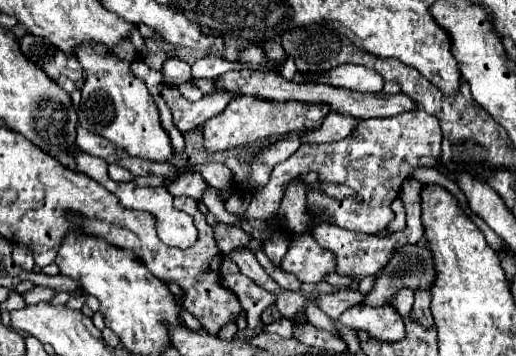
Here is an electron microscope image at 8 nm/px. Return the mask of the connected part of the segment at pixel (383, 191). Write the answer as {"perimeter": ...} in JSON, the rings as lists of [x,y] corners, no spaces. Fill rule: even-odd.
{"perimeter":[[[422,108],[414,111],[401,113],[396,117],[386,117],[386,119],[364,119],[358,123],[358,127],[352,131],[342,141],[330,143],[328,153],[320,155],[320,145],[302,145],[290,159],[278,163],[272,169],[270,181],[266,183],[264,189],[260,189],[248,209],[242,213],[244,219],[260,219],[266,221],[272,217],[272,211],[278,207],[274,203],[274,195],[282,195],[284,187],[298,175],[318,173],[318,181],[330,181],[330,183],[342,183],[352,187],[358,195],[348,197],[348,199],[332,199],[326,197],[320,189],[318,183],[310,185],[308,191],[308,211],[310,213],[322,213],[326,217],[334,217],[334,223],[338,227],[346,227],[350,231],[362,231],[362,233],[378,233],[382,231],[392,219],[394,213],[390,209],[390,203],[400,195],[402,183],[412,175],[416,167],[434,167],[436,157],[440,155],[440,143],[442,143],[442,132],[438,119],[429,115]],[[300,159],[306,159],[308,167],[300,167]]]}

